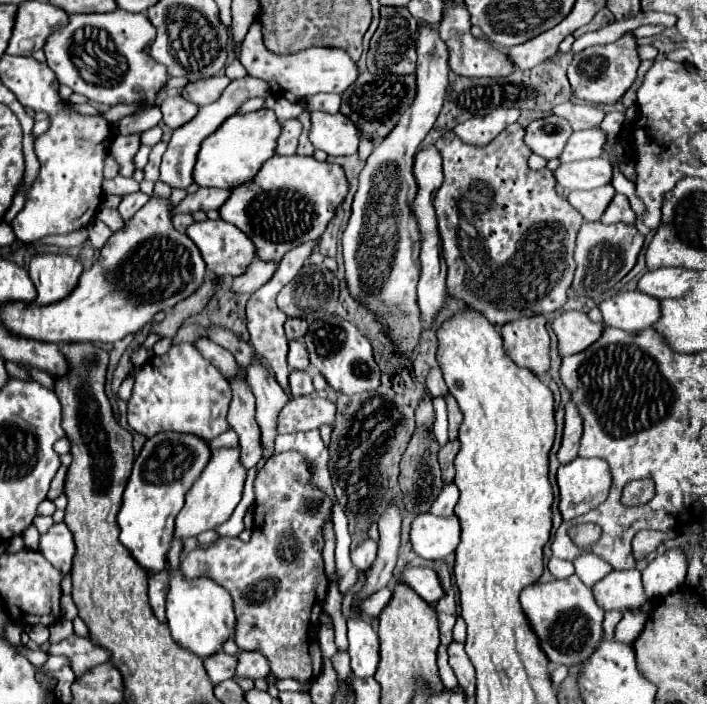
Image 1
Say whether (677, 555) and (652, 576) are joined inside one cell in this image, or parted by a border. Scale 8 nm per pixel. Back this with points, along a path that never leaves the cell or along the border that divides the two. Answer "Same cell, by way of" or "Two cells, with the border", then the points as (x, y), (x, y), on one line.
Same cell, by way of (674, 563), (658, 569)

